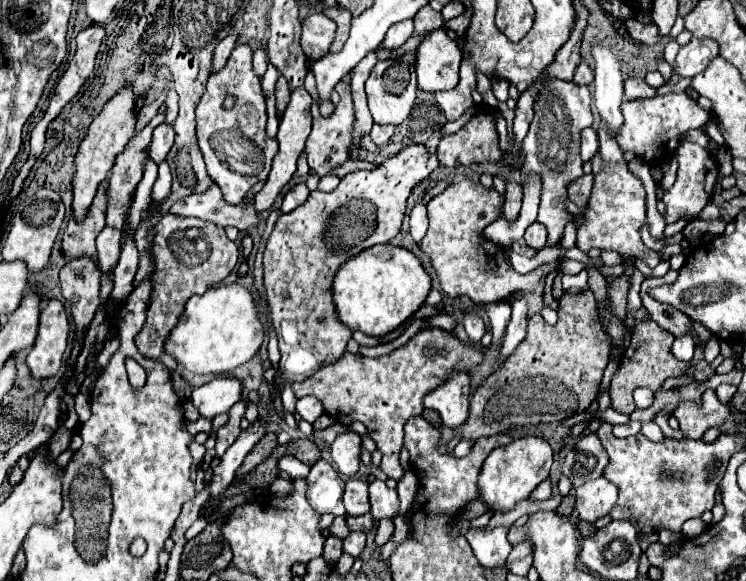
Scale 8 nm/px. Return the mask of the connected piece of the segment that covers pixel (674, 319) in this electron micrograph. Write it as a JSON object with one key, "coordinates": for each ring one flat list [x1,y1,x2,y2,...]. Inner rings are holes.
{"coordinates":[[670,270,664,278,646,278,642,282,642,288,640,288,640,296,642,296,642,306,650,312,652,320,658,322,664,330,672,332,674,336,682,336,688,332,688,326,690,326,690,320,686,314,682,314,680,310,672,308,672,306,666,306,662,302,656,302,648,292,650,288,654,286,662,286,662,284,672,284,674,280,678,278,678,272]]}

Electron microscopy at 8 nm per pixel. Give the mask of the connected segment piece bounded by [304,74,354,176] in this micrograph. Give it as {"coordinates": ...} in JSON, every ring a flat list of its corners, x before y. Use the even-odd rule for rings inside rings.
{"coordinates":[[344,76,338,84,336,84,336,92,340,94,340,102,336,104,336,110,332,112,330,118,314,118,312,120,312,132,308,136,308,142,306,142,306,160,308,160,308,166,318,174,318,176,326,176,332,168,340,166,342,162,348,160,348,146,352,142,352,114,354,114,354,108,352,108,352,96,350,96,350,90,348,90,348,76]]}

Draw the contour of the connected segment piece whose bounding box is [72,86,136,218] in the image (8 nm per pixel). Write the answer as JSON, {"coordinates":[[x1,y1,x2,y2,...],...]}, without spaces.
{"coordinates":[[126,86,126,88,122,88,122,92,118,92,112,100,106,102,102,112,90,124,88,134,82,140,78,154,76,154,76,174,72,180,72,186,74,186,72,208,74,208,76,218,84,218,84,214,88,212,88,206,92,204,92,198,96,194,98,184,108,176,108,170,114,166,116,156,124,150,128,140,134,136,134,124,136,124,134,102,136,102,136,96,134,96,132,88]]}

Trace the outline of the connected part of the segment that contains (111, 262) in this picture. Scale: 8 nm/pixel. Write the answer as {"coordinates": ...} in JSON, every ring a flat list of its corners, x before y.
{"coordinates":[[106,226,98,238,96,238,96,248,98,248,98,264,104,274,112,274,112,270,118,264,120,256,120,244,122,244,122,230]]}

